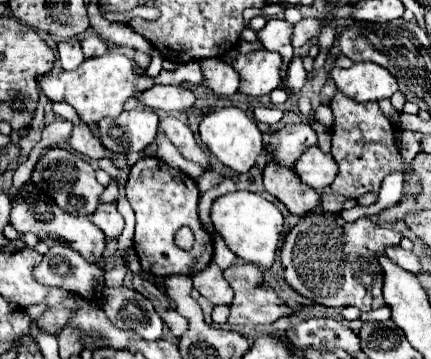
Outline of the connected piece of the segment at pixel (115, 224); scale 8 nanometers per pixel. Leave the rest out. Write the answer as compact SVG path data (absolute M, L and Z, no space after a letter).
M100 204L98 212L92 214L92 222L106 234L106 238L116 240L124 230L124 218L118 214L114 204Z

